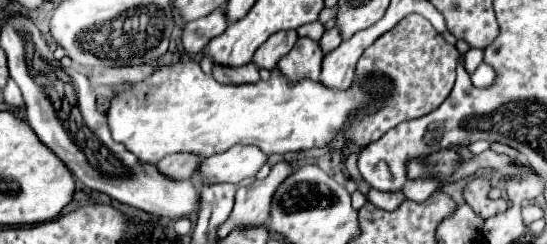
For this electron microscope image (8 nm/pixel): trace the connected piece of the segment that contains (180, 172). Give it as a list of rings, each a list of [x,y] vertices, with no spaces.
[[[175,153],[157,163],[159,171],[173,179],[191,179],[201,165],[201,157],[193,153]]]

